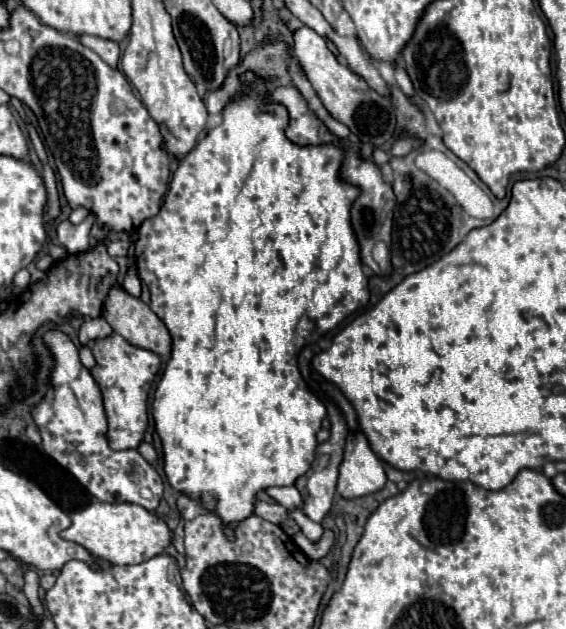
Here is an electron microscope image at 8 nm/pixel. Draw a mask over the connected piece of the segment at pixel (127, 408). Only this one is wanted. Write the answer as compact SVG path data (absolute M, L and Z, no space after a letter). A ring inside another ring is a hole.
M111 334L107 338L95 340L93 346L93 356L95 356L95 366L91 368L91 376L101 388L103 394L103 406L107 414L107 442L111 450L129 450L129 448L139 448L143 442L143 436L149 428L149 416L147 416L147 396L149 388L155 380L155 374L159 372L159 356L137 348L129 344L123 336Z

